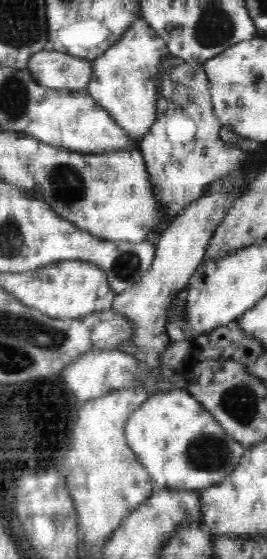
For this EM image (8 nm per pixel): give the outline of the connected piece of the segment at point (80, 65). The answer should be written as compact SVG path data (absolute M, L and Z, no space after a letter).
M47 48L32 56L26 68L32 79L44 87L78 91L91 81L92 64L87 59Z

